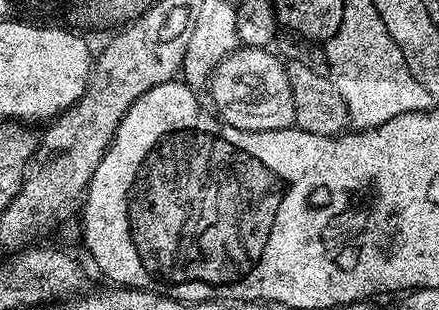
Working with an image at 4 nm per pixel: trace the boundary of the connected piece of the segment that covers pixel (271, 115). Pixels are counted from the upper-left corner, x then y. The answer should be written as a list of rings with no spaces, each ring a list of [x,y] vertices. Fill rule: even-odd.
[[[239,47],[215,67],[207,92],[213,96],[216,116],[231,127],[243,131],[288,129],[293,125],[295,103],[286,62],[268,48]]]

